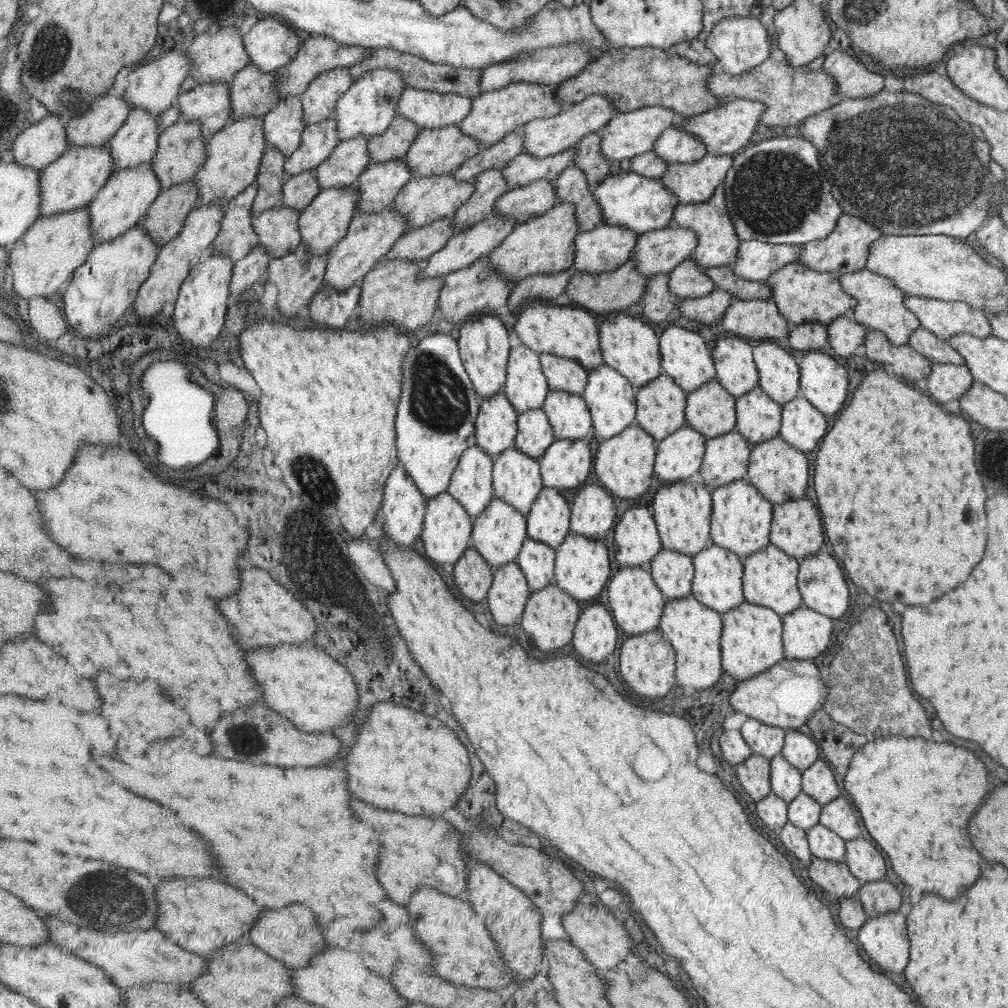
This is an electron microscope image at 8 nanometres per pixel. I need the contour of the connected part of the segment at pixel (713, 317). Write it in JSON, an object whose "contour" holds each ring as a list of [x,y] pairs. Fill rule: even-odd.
{"contour":[[[715,288],[710,294],[681,300],[678,310],[691,320],[713,326],[723,319],[726,309],[733,301],[734,294]]]}

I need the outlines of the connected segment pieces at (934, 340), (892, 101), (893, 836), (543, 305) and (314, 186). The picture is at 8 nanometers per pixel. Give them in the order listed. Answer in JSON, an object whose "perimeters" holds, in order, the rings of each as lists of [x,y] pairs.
{"perimeters":[[[[919,326],[910,336],[908,346],[933,362],[942,364],[965,364],[963,356],[950,346],[948,340],[940,339],[928,329]]],[[[883,90],[876,92],[874,96],[864,96],[861,99],[843,98],[831,108],[826,108],[818,114],[809,116],[801,126],[798,136],[809,140],[818,149],[820,164],[825,172],[832,174],[832,194],[840,203],[844,213],[861,218],[878,228],[887,235],[920,236],[926,234],[948,235],[956,239],[969,238],[976,234],[984,218],[990,212],[990,194],[994,192],[995,179],[988,169],[988,162],[991,159],[991,148],[986,141],[977,139],[972,131],[971,124],[958,116],[957,112],[950,107],[927,100],[917,93],[911,91],[889,92]]],[[[879,734],[868,738],[868,742],[860,747],[854,755],[852,755],[849,766],[845,768],[844,773],[844,788],[850,794],[850,798],[854,800],[856,808],[860,811],[865,827],[871,834],[872,838],[882,846],[882,850],[888,854],[888,860],[892,864],[892,870],[900,876],[901,880],[908,884],[908,886],[918,886],[927,892],[939,894],[947,901],[951,901],[957,897],[959,893],[966,890],[966,886],[972,886],[978,876],[980,876],[980,852],[972,846],[970,836],[968,836],[968,820],[972,816],[972,812],[984,802],[984,796],[992,790],[990,782],[988,782],[988,772],[984,768],[984,764],[966,748],[958,748],[952,744],[936,744],[924,738],[904,738],[904,736],[890,735],[889,737],[882,737]]],[[[528,301],[521,306],[513,329],[522,345],[541,355],[548,353],[575,360],[590,372],[605,364],[601,346],[598,346],[598,324],[594,316],[580,310],[580,306],[551,306],[546,301]]],[[[315,170],[304,171],[295,175],[284,184],[284,207],[301,211],[321,191]]]]}

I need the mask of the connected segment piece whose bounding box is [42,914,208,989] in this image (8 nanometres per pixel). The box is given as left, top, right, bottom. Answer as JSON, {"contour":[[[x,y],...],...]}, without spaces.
{"contour":[[[42,914],[42,916],[51,934],[50,942],[68,953],[90,961],[96,968],[103,969],[111,981],[123,989],[140,987],[140,984],[144,982],[161,982],[186,988],[207,971],[207,957],[180,948],[170,937],[156,930],[155,927],[146,931],[104,933],[94,931],[94,928],[60,921],[60,918],[54,915]]]}

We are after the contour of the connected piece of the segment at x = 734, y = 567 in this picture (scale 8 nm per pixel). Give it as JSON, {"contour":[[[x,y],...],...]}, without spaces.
{"contour":[[[715,542],[695,556],[695,580],[692,594],[716,612],[728,612],[744,603],[742,596],[742,562],[735,552],[718,546]]]}

